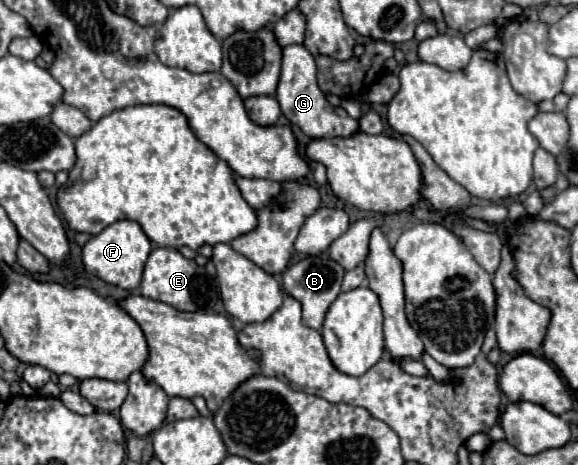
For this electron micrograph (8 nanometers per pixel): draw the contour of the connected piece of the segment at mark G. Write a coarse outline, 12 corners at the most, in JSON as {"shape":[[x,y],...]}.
{"shape":[[282,50],[276,100],[310,138],[350,136],[358,122],[324,102],[314,56]]}

